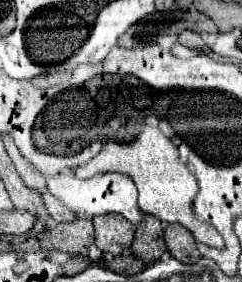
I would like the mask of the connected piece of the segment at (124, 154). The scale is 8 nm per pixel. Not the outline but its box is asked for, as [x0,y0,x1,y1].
[81,128,223,248]

